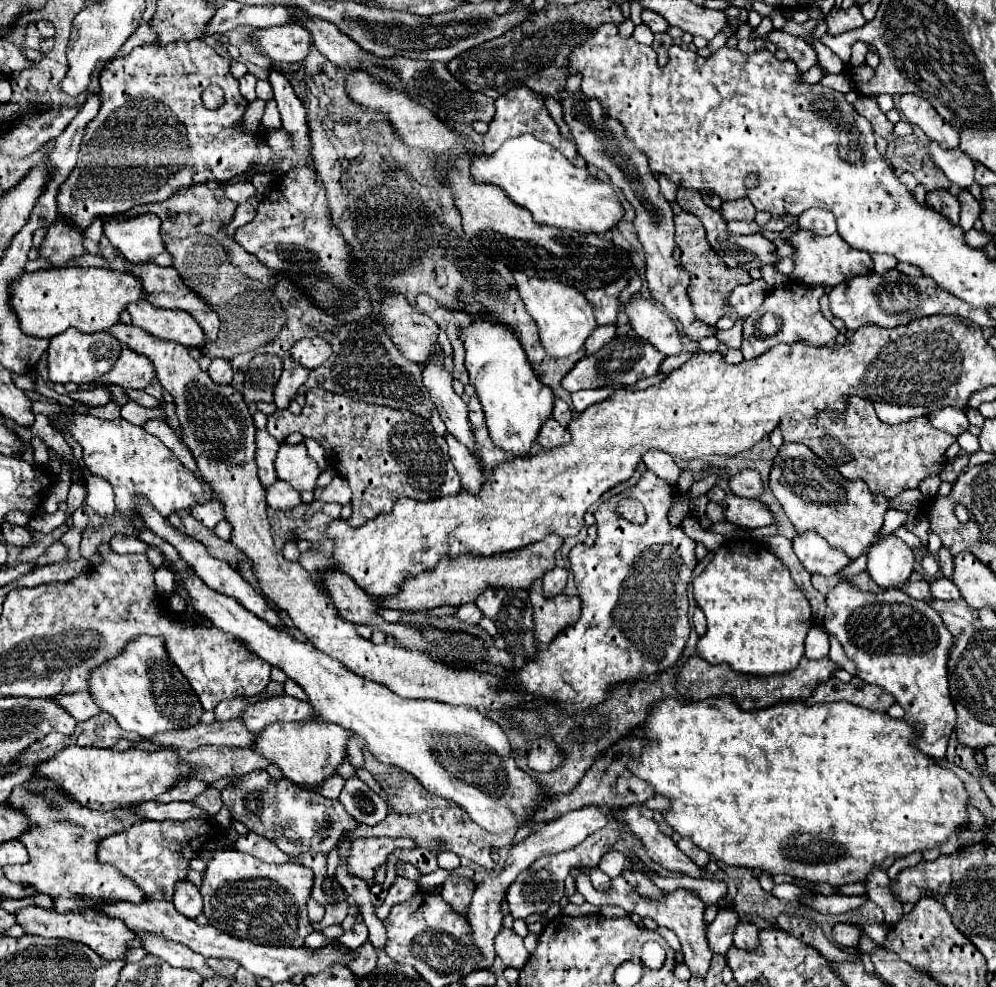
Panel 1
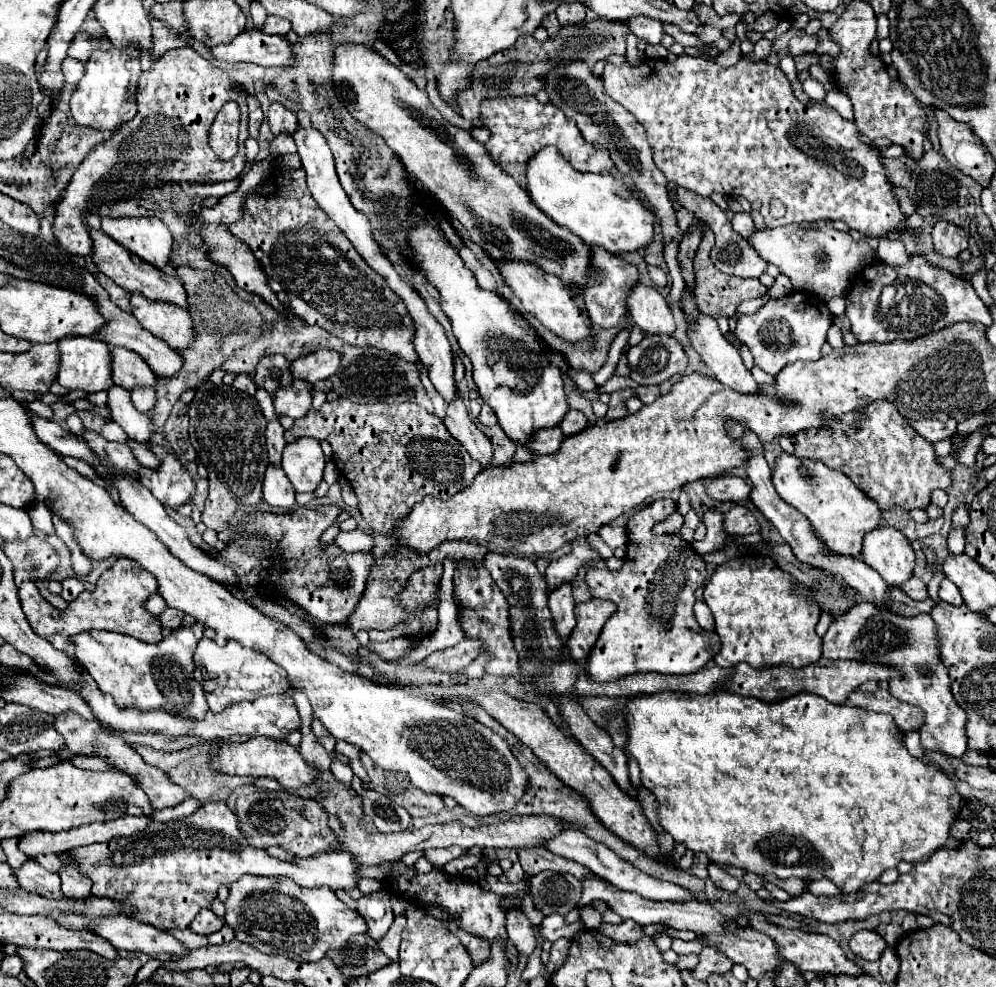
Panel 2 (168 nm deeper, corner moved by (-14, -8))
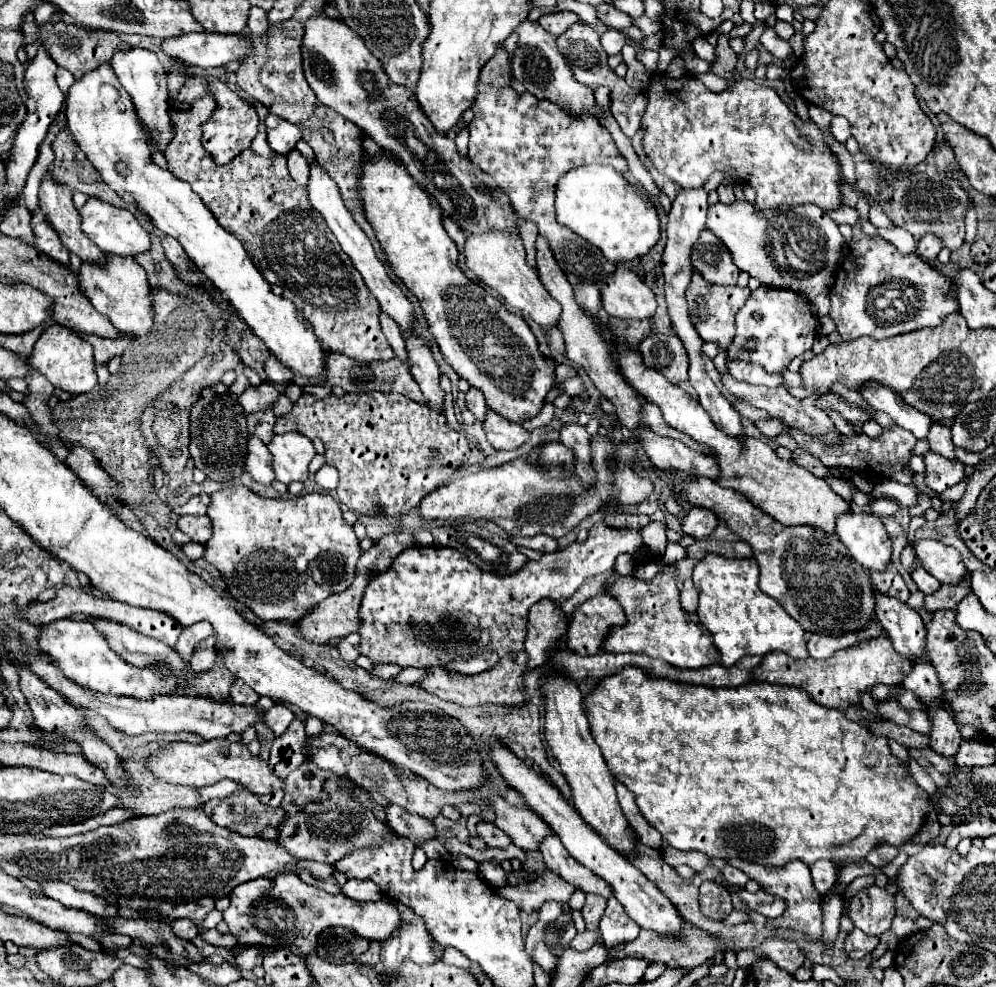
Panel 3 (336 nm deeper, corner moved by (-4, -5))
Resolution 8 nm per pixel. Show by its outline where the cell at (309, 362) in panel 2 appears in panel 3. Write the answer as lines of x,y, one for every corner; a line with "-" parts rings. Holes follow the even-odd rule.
270,356
266,360
264,372
266,372
266,380
276,386
286,386
294,378
294,374
290,374
290,370
286,370
286,366
282,366
282,362
278,362
278,358
274,358
274,356

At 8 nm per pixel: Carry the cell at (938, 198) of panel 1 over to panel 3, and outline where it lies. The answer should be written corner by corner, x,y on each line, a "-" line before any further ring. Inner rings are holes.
926,234
924,238
918,240
918,250
916,254
926,260
926,262
934,262
934,258
938,256
938,252
942,250
942,242
934,236
934,234

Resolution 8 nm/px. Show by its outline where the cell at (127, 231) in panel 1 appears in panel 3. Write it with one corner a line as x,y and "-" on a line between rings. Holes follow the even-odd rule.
88,198
88,202
78,210
82,218
82,232
106,254
122,254
122,256
134,256
140,252
146,252
150,248
150,238
146,230
138,224
132,212
124,208
116,208
112,204
106,204
98,198

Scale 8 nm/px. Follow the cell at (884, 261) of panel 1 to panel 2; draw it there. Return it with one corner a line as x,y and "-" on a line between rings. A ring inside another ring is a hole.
890,239
890,241
880,241
878,243
878,257
892,267
904,267
910,263
910,255
900,239

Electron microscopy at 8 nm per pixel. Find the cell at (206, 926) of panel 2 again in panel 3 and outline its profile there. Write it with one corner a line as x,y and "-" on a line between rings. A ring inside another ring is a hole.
178,920
178,922
170,922
170,926
172,926
172,932
174,932
178,938
192,940
194,936
198,936
198,930
196,930
196,924
194,924
194,922

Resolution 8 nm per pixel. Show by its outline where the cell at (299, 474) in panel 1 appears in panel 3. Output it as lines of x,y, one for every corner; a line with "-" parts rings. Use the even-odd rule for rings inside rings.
298,432
274,434
268,450
272,454
272,470
276,474
276,480
280,480
282,484
308,480
308,464
316,456
310,438

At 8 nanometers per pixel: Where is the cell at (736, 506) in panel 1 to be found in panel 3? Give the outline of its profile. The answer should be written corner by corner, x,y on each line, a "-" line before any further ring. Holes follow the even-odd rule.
690,508
690,512
682,518
680,528
684,534
694,536
698,540
706,538
710,532
714,532
714,528
718,526
718,518
714,518
714,514
710,514
710,510
702,510
702,508
-
696,530
696,532
690,532

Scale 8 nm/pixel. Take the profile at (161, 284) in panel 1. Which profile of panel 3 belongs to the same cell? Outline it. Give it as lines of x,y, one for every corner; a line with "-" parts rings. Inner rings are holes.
46,174
40,182
38,192
40,210
46,216
46,222
56,230
62,244
78,254
84,262
104,262
102,250
98,250
80,228
80,214
72,204
72,190
58,184
52,174

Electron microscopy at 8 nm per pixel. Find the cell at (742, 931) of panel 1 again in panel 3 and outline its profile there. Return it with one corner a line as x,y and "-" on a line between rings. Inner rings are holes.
556,834
546,836
540,842
540,852
544,854
544,862
546,862
546,870
554,870
558,874
562,874
562,878
566,878
566,882
574,882
574,886
578,886
578,890
586,892
586,894
600,894
604,898
610,898
610,886
606,886
606,882
602,882
602,878
598,878
596,874
590,874
590,870
586,870
582,864
578,864
568,850
562,846
560,838

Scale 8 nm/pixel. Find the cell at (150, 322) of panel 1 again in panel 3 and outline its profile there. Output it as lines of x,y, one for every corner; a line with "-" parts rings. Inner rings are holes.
106,254
104,264
82,262
78,268
78,288
92,302
94,310
110,318
116,330
132,336
142,336
152,326
152,306
150,306
150,286
144,268
132,256

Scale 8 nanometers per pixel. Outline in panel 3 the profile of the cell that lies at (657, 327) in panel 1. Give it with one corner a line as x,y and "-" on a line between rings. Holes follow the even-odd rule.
616,264
616,270
602,282
600,296
602,308
616,318
644,320
652,318
656,310
652,288
646,286
642,278
624,264

